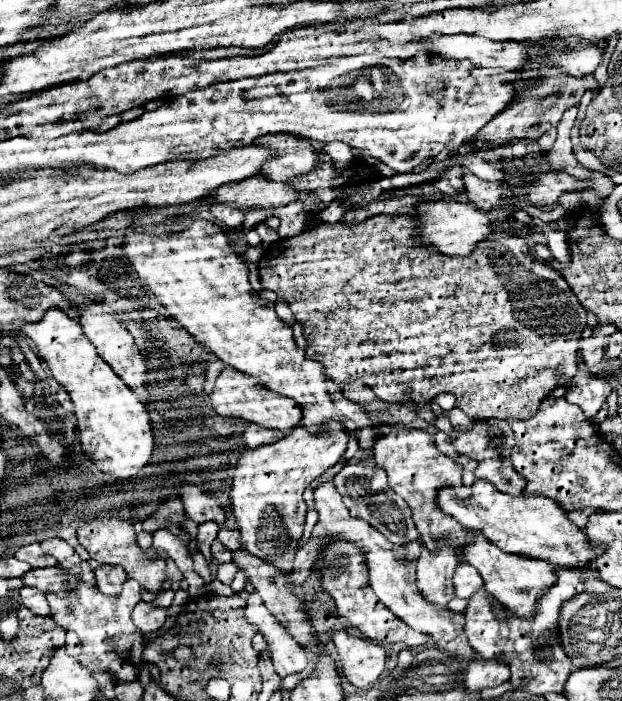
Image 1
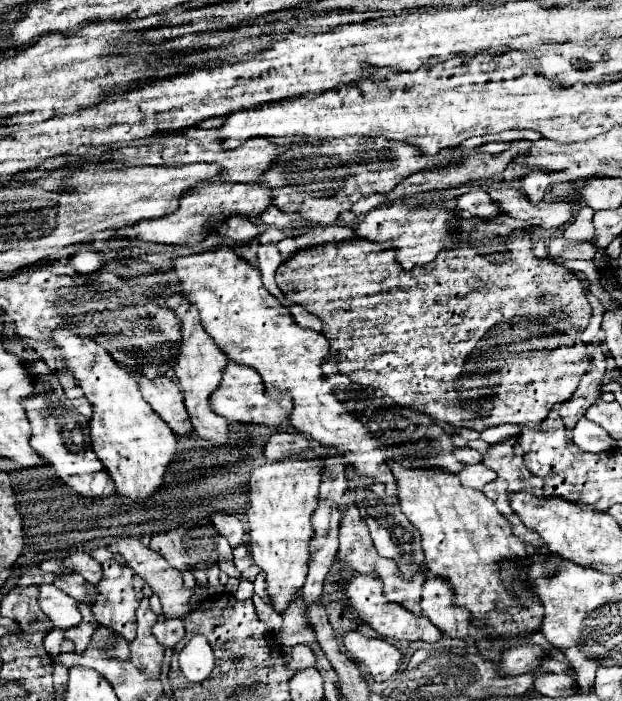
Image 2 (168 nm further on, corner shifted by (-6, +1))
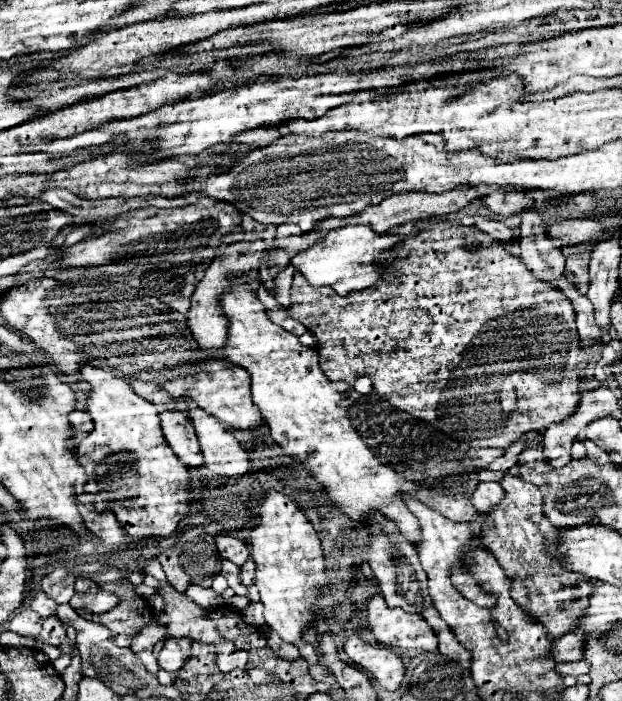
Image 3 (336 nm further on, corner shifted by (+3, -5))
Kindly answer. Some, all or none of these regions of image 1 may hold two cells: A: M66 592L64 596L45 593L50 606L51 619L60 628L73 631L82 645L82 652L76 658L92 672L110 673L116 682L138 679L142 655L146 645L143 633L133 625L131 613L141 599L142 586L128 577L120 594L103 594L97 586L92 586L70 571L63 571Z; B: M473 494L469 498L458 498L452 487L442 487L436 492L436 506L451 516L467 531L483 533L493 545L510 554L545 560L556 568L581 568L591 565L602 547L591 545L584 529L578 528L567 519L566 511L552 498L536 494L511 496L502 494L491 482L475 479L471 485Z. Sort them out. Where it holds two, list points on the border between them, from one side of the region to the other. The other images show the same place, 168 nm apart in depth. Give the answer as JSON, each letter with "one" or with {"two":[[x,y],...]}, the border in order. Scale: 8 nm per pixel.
{"A":"one","B":"one"}

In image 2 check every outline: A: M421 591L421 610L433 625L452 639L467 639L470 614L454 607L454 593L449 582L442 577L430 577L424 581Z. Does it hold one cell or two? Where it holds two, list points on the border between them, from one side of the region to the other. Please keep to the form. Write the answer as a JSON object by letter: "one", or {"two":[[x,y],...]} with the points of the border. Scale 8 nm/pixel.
{"A":"one"}

